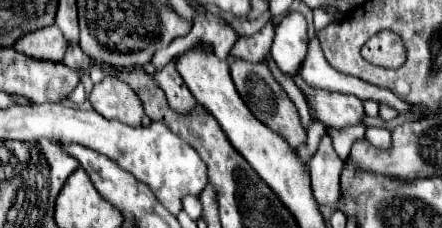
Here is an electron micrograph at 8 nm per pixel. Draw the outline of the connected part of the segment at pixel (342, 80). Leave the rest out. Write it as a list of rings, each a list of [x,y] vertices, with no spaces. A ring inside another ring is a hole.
[[[317,38],[309,42],[309,56],[307,62],[303,64],[303,70],[299,74],[309,86],[323,86],[323,90],[335,90],[341,94],[355,94],[361,100],[375,100],[375,102],[385,102],[391,108],[399,110],[401,114],[407,114],[409,104],[399,100],[391,90],[367,84],[359,78],[351,78],[345,74],[339,74],[337,70],[331,70],[327,66],[327,60],[323,58],[323,52],[319,50]]]

